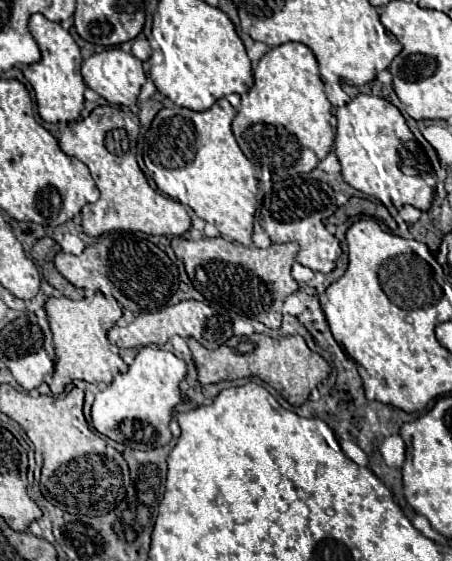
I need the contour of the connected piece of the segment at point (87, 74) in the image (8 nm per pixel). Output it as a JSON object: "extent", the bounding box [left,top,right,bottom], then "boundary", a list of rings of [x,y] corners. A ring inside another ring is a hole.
{"extent":[81,46,147,107],"boundary":[[[118,46],[106,48],[101,53],[91,55],[87,61],[83,61],[81,75],[83,75],[83,81],[85,81],[85,85],[89,89],[99,93],[111,105],[119,105],[119,107],[135,105],[139,89],[141,89],[141,85],[147,79],[145,71],[143,71],[143,63],[137,57],[133,57],[131,53],[121,51],[121,48]]]}

